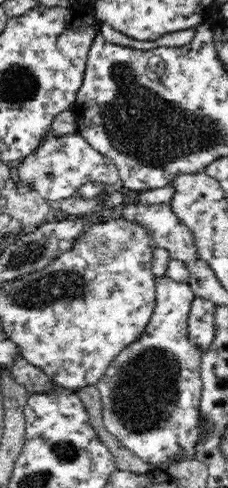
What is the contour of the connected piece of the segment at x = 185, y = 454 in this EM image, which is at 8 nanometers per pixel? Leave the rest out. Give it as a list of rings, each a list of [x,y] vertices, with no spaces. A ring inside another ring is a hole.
[[[168,275],[155,277],[155,308],[148,326],[140,338],[128,344],[110,363],[105,375],[95,384],[103,405],[103,424],[122,446],[136,454],[142,461],[154,466],[180,459],[195,459],[196,444],[204,438],[200,431],[202,351],[188,336],[187,318],[195,294],[188,282],[176,282]]]

